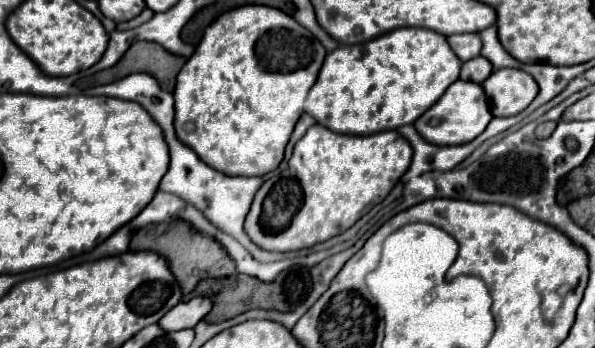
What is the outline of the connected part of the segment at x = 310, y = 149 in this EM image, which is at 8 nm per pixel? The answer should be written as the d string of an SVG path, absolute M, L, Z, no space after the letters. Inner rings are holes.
M312 125L306 135L294 145L288 169L282 177L272 177L262 183L254 195L252 207L244 221L246 235L264 251L298 251L322 243L344 229L350 229L362 215L366 215L374 205L384 201L392 187L400 181L412 161L412 151L408 141L396 131L356 137L356 135L336 135L322 125Z

